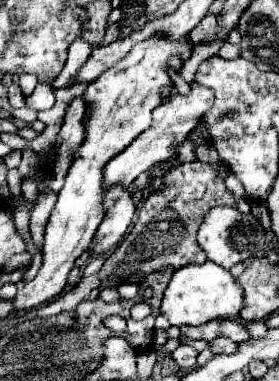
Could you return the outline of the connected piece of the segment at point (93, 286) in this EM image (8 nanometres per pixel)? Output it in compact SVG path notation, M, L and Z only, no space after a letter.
M181 163L179 167L171 169L163 181L163 191L157 191L145 199L143 207L139 209L135 227L117 245L113 255L105 259L101 271L91 277L83 277L75 289L69 289L67 293L59 295L59 313L73 311L73 307L77 307L81 301L97 299L99 291L105 287L117 287L119 283L139 285L143 283L147 273L159 271L161 267L173 265L175 269L179 269L185 265L203 263L203 251L197 243L199 225L211 209L219 205L237 207L237 203L231 191L225 189L223 177L215 173L215 169L209 163Z

